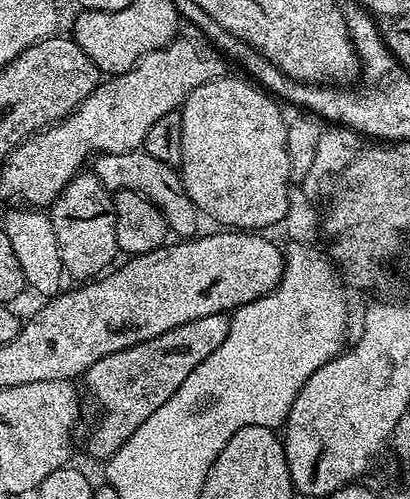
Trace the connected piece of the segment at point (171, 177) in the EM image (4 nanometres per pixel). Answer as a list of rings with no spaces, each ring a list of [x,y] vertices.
[[[144,150],[122,152],[121,154],[105,152],[94,157],[93,171],[95,177],[113,194],[140,192],[145,198],[149,198],[149,202],[153,202],[153,206],[157,206],[161,210],[161,214],[167,220],[168,229],[174,235],[176,232],[176,237],[191,238],[200,231],[201,213],[189,198],[183,185],[182,175],[172,165],[158,161],[157,158],[153,158],[153,155]]]

